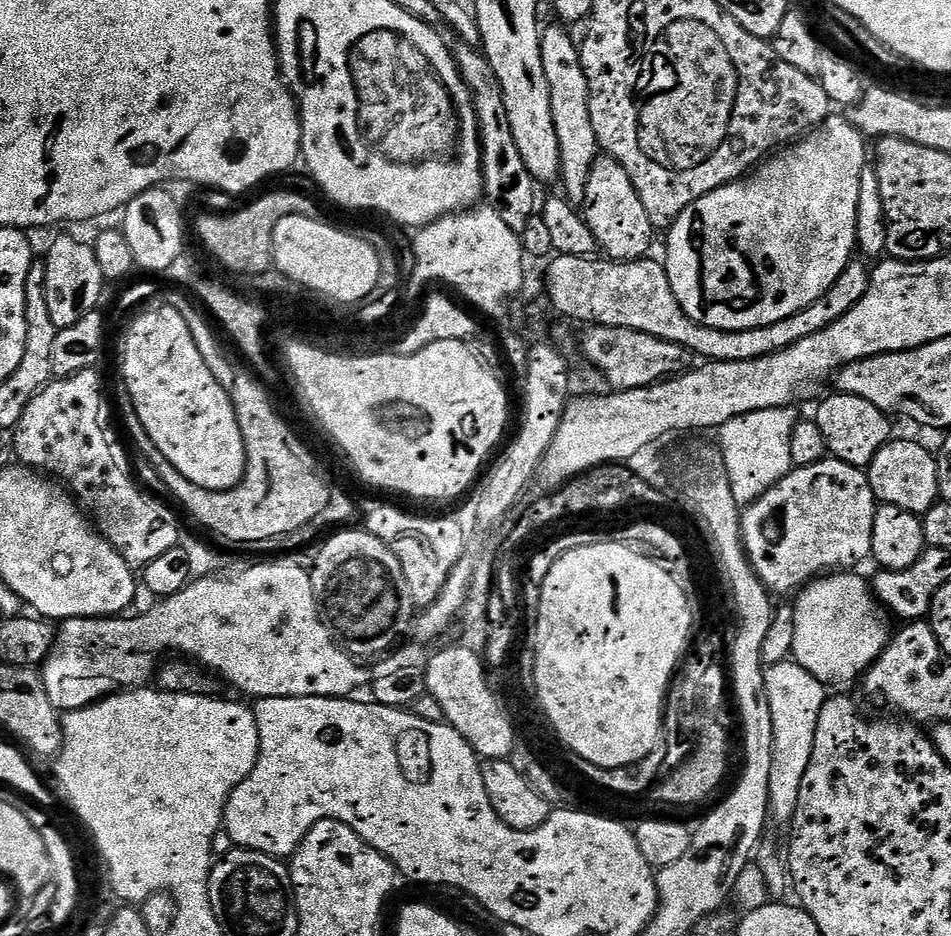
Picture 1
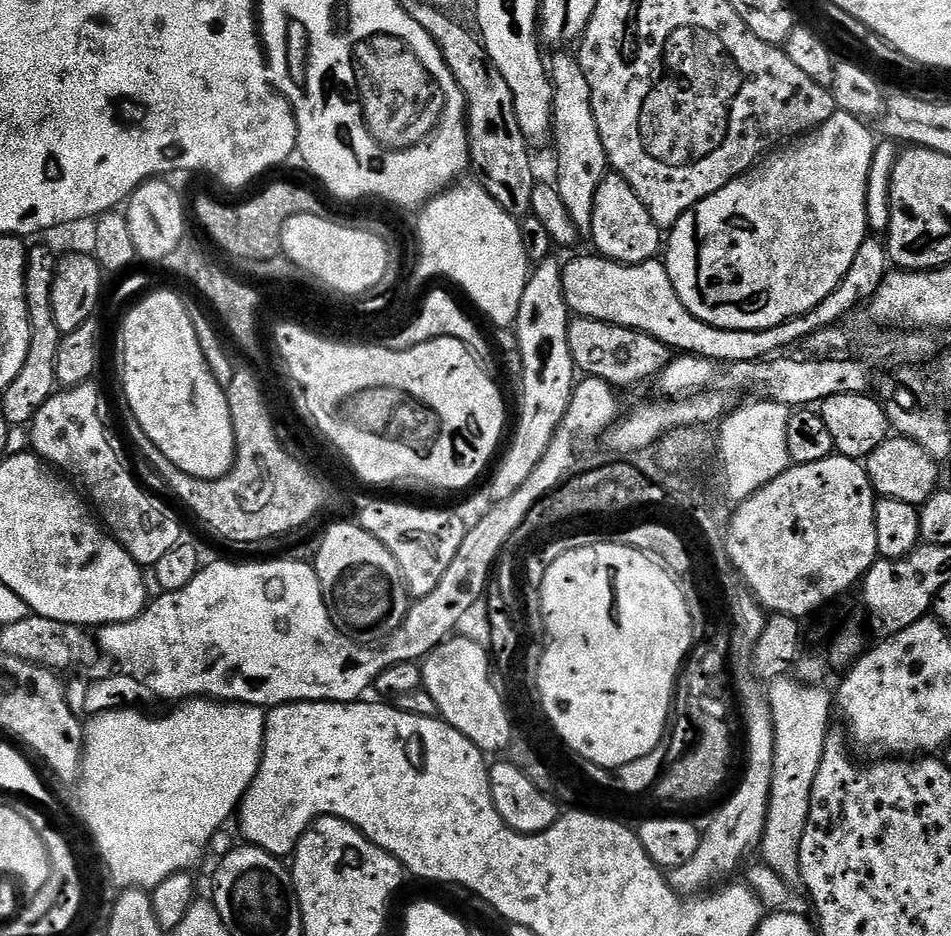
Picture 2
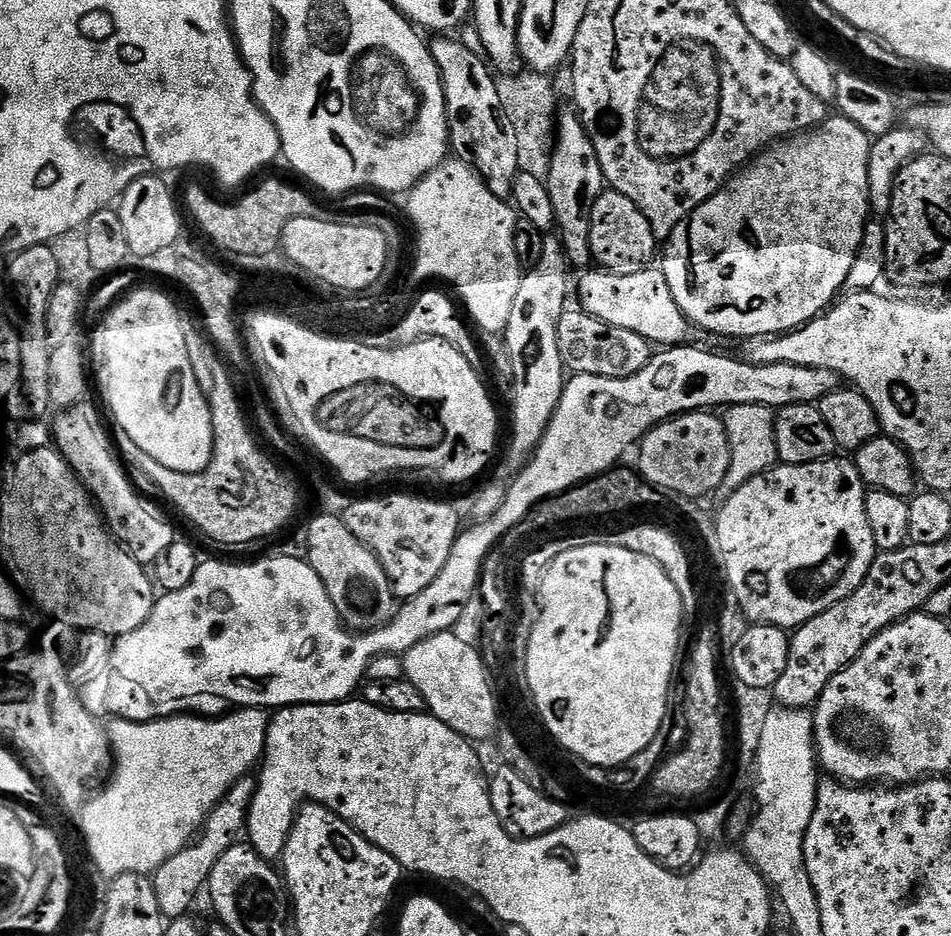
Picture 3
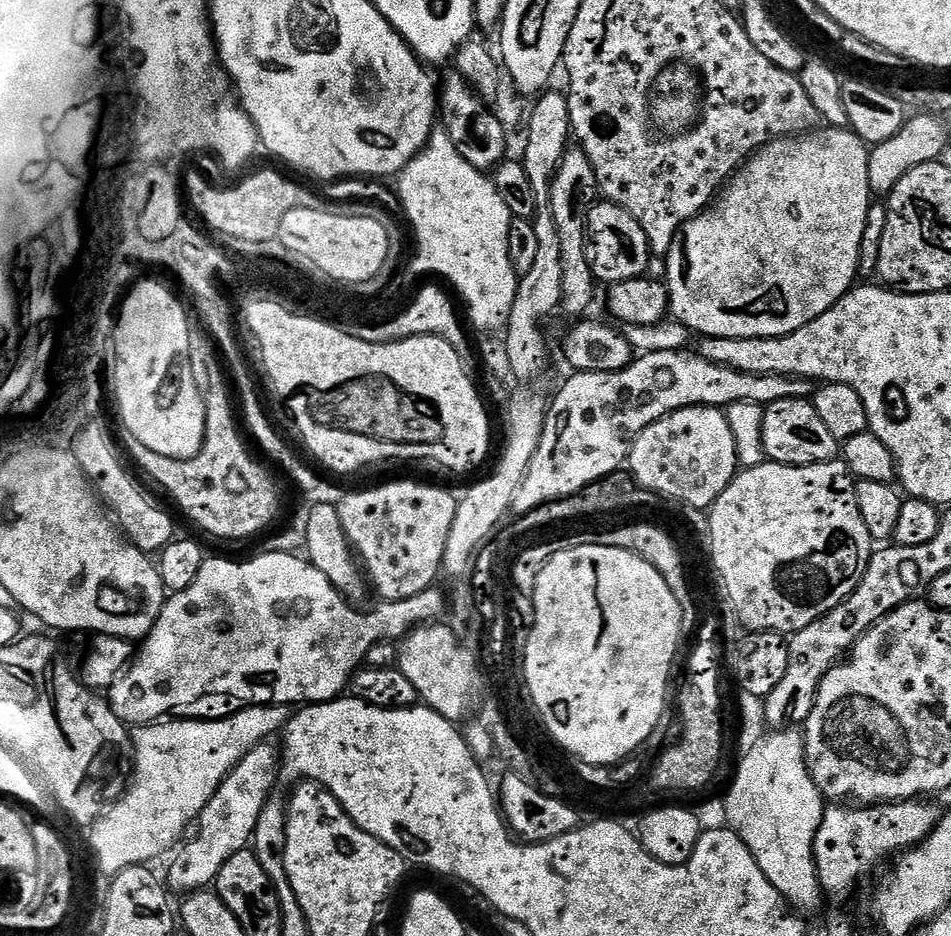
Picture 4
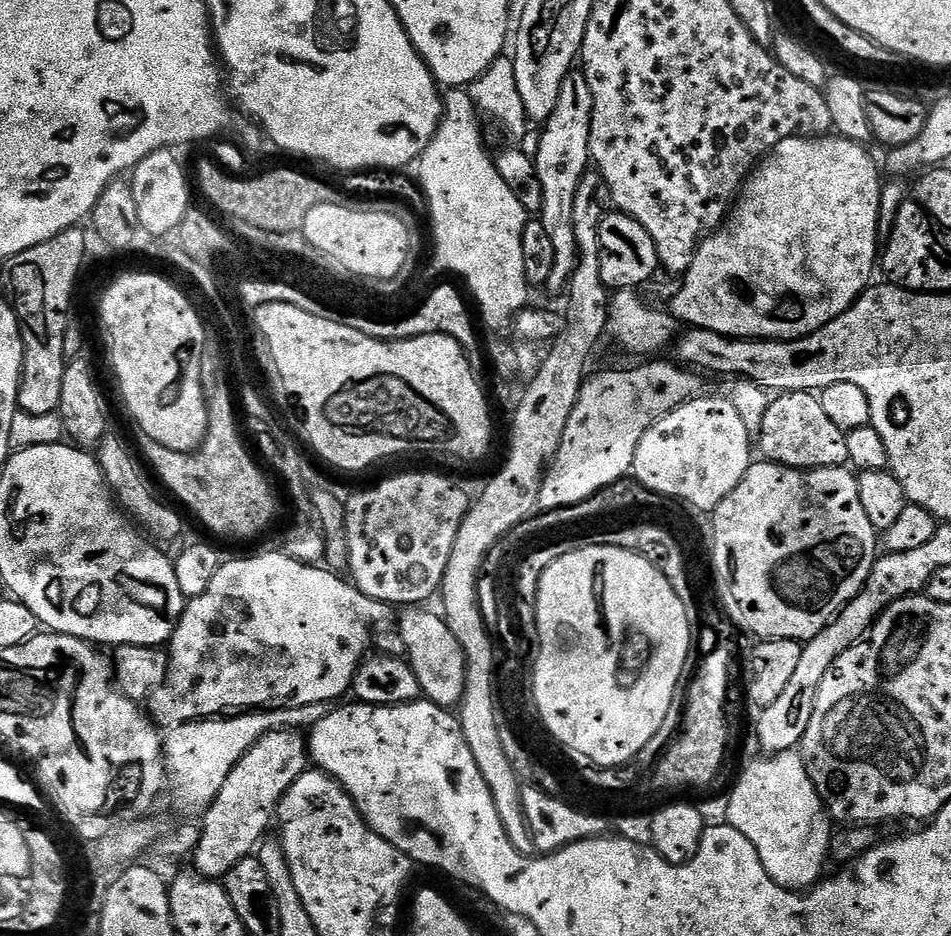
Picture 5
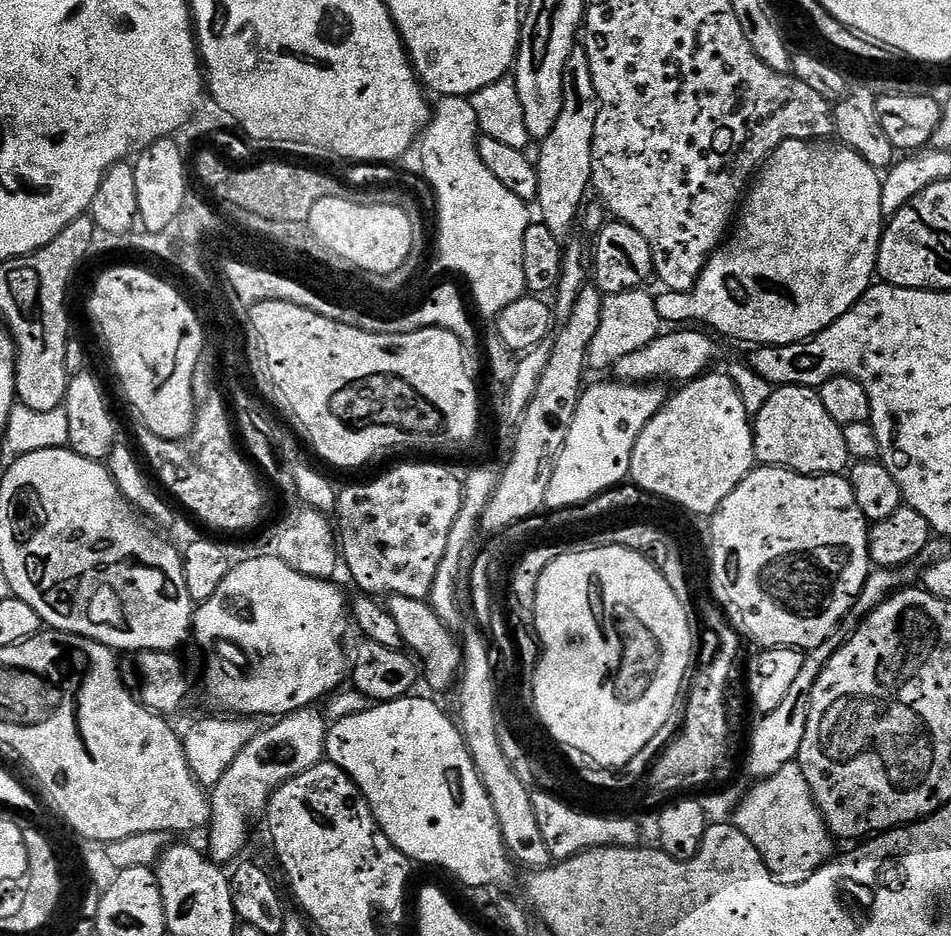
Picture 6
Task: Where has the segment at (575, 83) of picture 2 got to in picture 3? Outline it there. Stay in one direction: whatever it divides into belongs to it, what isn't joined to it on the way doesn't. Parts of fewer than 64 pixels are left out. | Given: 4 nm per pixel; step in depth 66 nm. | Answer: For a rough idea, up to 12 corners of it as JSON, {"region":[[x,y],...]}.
{"region":[[575,111],[559,113],[546,183],[567,259],[593,263],[594,202],[606,181]]}

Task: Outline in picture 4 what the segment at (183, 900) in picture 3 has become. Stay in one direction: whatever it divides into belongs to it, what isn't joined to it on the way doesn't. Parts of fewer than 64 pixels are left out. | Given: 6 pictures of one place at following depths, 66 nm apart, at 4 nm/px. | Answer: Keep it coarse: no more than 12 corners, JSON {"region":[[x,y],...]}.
{"region":[[272,742],[248,752],[201,810],[167,887],[191,894],[251,845],[281,779]]}

